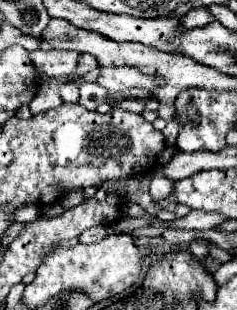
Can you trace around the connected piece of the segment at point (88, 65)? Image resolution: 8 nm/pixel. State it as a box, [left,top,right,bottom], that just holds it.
[75,54,99,76]

